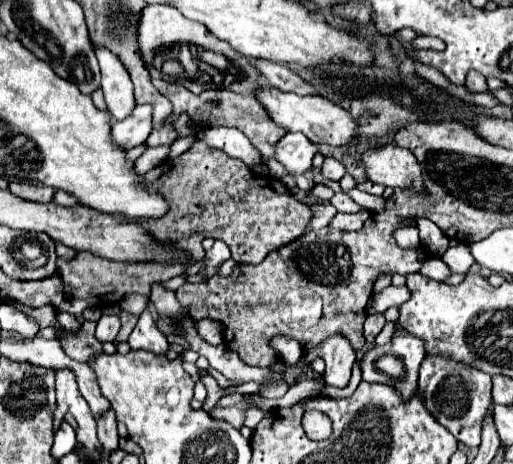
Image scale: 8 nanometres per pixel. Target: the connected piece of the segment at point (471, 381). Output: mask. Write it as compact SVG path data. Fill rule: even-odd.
M428 355L420 367L420 397L426 409L466 447L478 447L484 417L492 409L492 381L488 373L440 355Z

